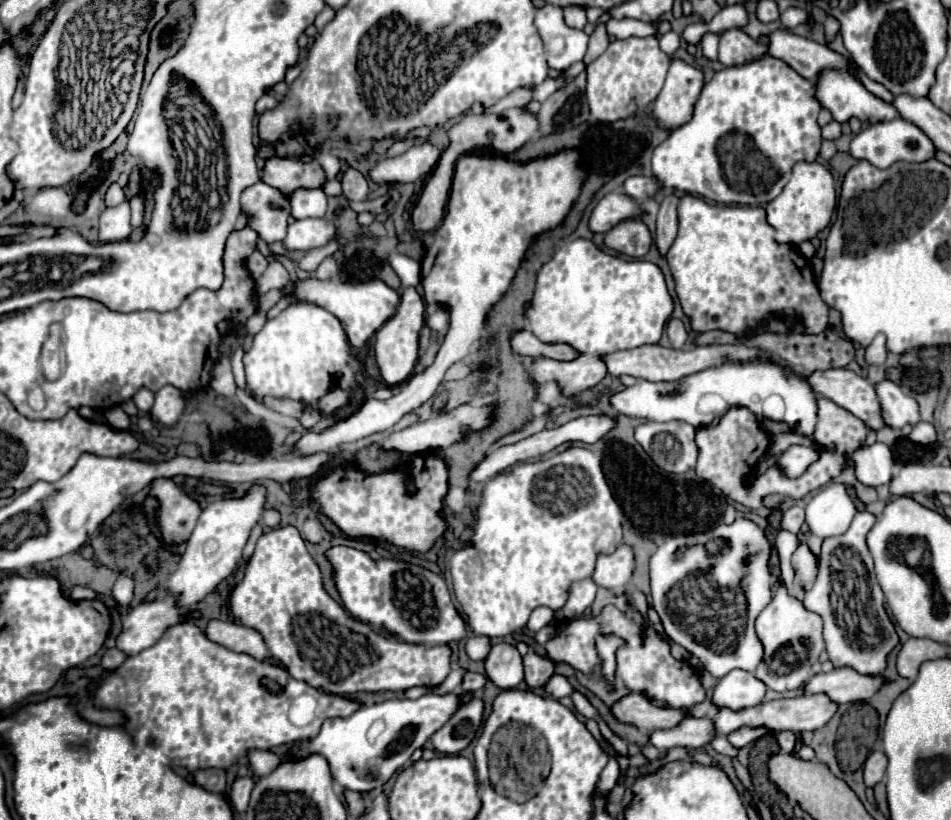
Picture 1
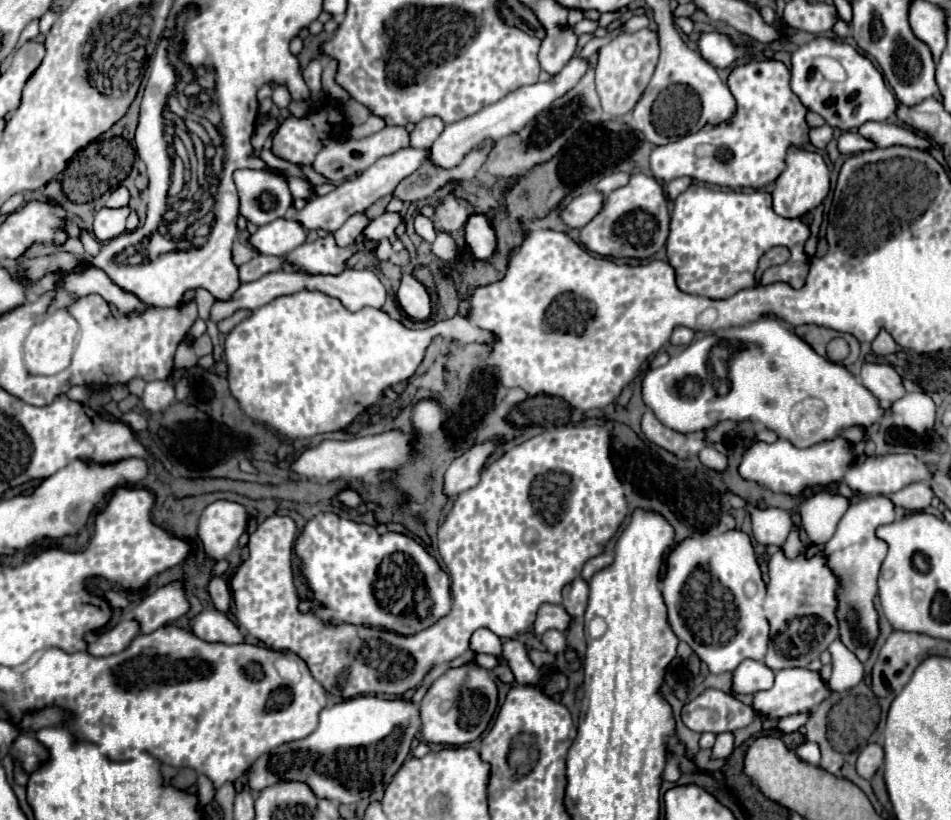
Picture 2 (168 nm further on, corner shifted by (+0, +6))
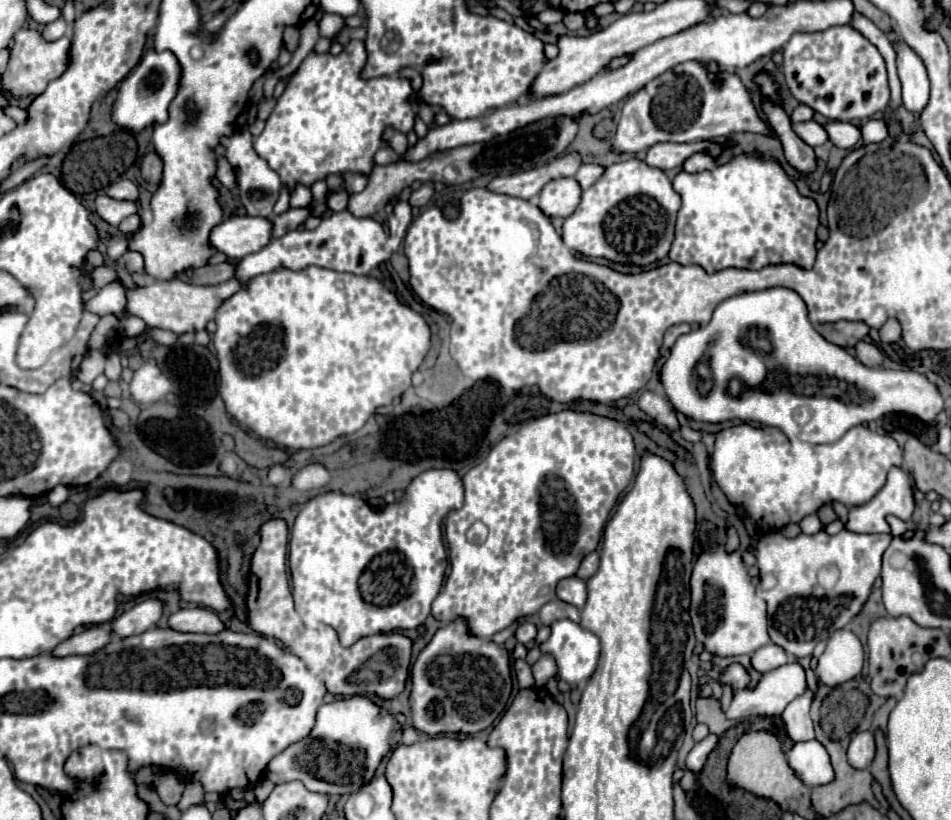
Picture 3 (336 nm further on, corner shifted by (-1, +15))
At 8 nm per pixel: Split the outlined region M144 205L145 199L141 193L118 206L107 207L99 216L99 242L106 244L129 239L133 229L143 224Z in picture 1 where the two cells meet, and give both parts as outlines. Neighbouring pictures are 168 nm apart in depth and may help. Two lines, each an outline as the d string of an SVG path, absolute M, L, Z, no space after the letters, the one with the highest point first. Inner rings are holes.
M142 193L130 199L129 201L129 206L131 208L130 225L132 225L132 229L138 228L143 224L143 220L145 217L144 205L145 199Z
M124 201L118 206L107 207L99 216L98 240L102 244L127 240L133 231L130 225L131 208L129 201Z

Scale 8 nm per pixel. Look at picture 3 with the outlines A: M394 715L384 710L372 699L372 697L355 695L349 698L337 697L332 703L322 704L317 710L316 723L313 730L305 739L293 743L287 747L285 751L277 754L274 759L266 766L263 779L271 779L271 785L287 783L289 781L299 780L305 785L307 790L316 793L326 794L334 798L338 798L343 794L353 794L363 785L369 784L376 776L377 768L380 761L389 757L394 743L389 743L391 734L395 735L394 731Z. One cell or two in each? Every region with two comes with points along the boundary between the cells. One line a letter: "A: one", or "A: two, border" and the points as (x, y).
A: one

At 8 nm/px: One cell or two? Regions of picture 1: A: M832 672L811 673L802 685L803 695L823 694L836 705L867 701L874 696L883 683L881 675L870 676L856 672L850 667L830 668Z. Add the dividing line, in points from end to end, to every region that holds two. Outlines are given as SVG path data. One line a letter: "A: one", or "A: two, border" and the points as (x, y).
A: one

